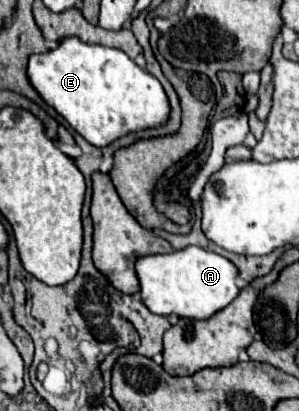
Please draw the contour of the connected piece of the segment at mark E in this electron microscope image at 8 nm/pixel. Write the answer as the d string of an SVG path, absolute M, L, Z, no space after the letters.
M77 36L61 38L57 48L45 54L33 54L27 76L39 96L93 146L107 146L129 132L155 128L169 114L167 96L157 78L139 68L125 52L87 44Z

